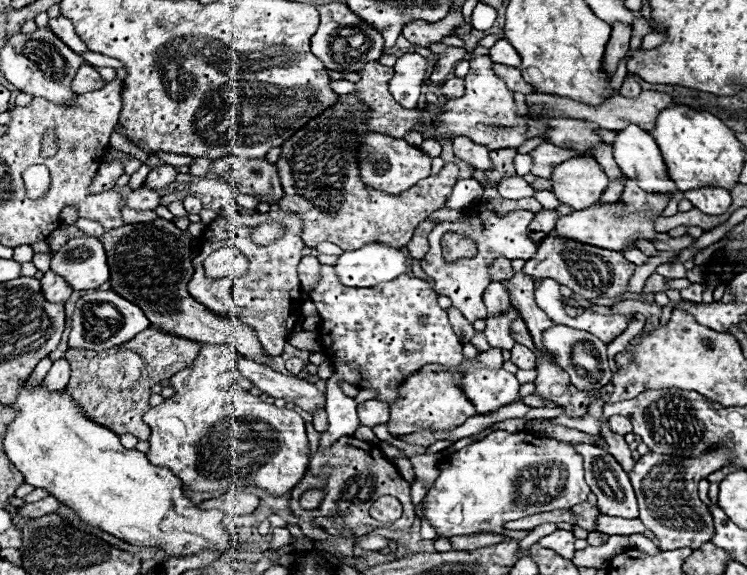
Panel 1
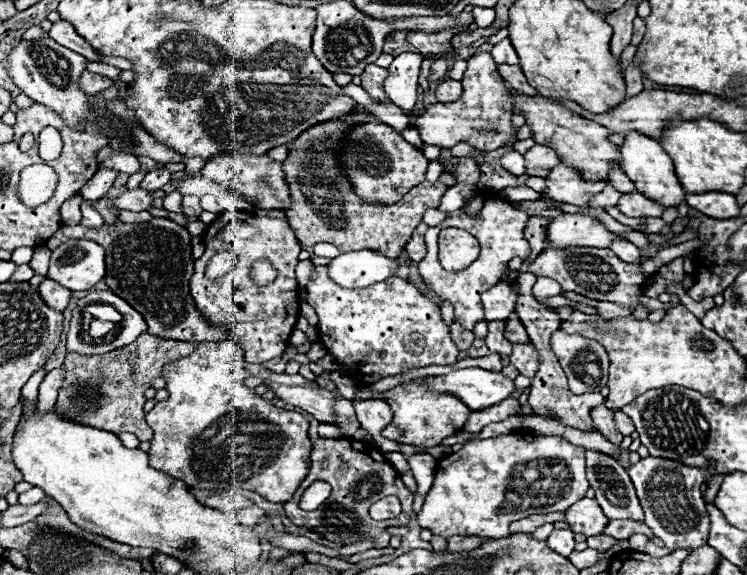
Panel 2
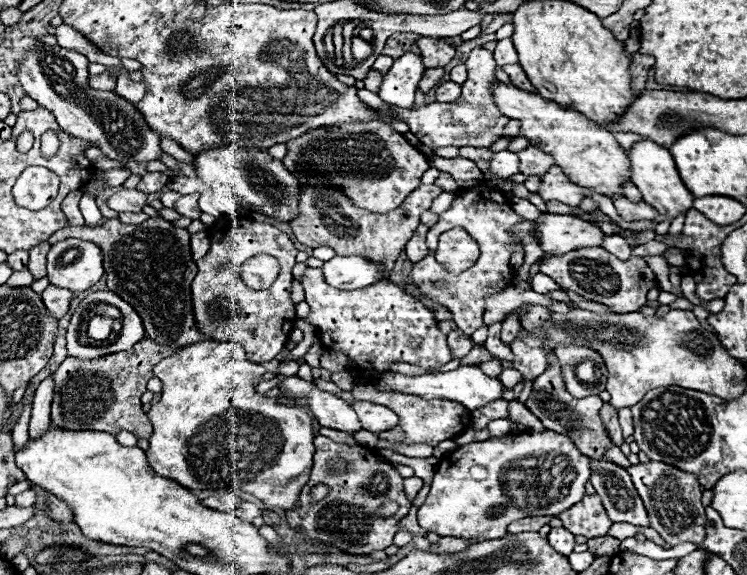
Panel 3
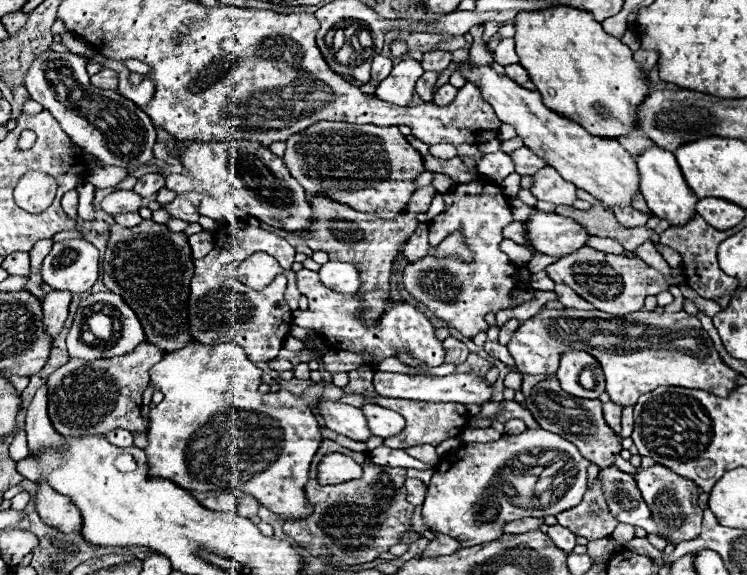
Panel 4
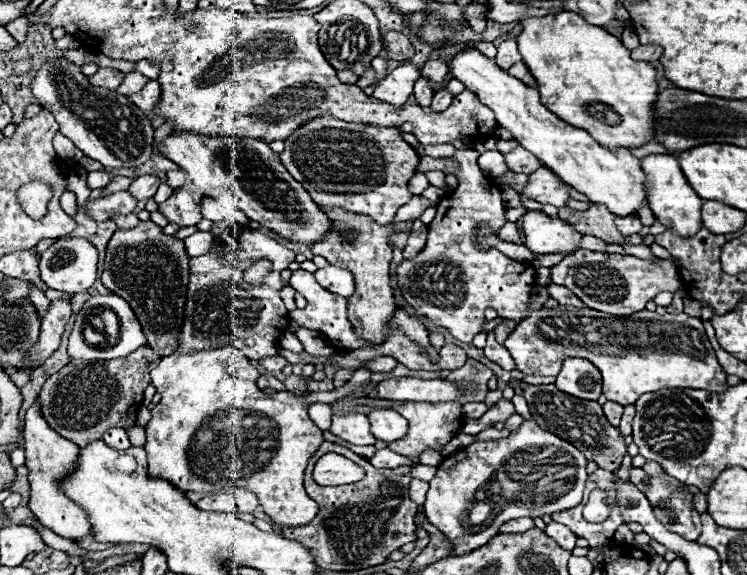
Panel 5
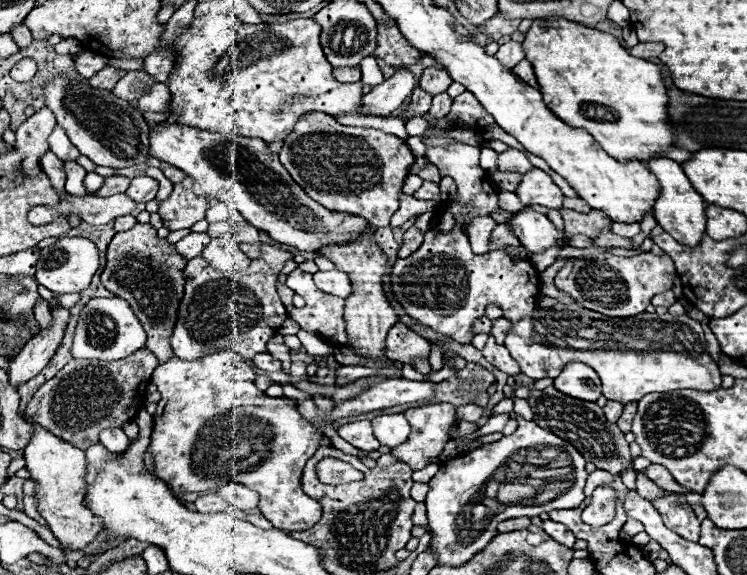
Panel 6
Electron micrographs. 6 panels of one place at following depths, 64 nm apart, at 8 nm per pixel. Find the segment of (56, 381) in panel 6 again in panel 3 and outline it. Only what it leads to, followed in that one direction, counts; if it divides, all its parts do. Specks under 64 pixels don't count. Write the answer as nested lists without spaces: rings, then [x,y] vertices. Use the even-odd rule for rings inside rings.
[[[142,338],[132,350],[100,356],[94,360],[66,358],[54,374],[54,384],[60,386],[52,400],[52,420],[58,428],[70,430],[96,430],[116,434],[118,430],[128,430],[136,438],[148,438],[152,434],[152,424],[142,412],[140,396],[146,390],[146,382],[152,378],[152,368],[158,360],[172,356],[180,348],[160,346],[150,338]]]

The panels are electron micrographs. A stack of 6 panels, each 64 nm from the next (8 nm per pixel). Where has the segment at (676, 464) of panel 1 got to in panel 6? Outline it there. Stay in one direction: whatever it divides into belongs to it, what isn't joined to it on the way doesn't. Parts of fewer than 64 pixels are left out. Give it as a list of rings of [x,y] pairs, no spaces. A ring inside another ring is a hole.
[[[670,492],[670,496],[666,496],[662,500],[656,500],[654,506],[660,512],[666,528],[670,528],[672,532],[676,532],[684,540],[698,542],[700,522],[696,518],[694,510],[688,504],[680,504],[678,502],[678,494]]]

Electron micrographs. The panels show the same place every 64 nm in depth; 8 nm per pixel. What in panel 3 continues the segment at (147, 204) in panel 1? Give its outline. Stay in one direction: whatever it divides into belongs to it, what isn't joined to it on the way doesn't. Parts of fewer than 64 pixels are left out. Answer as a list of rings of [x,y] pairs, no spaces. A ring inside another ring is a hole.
[[[120,190],[112,194],[106,204],[116,212],[142,212],[142,208],[146,206],[146,194],[138,190]]]

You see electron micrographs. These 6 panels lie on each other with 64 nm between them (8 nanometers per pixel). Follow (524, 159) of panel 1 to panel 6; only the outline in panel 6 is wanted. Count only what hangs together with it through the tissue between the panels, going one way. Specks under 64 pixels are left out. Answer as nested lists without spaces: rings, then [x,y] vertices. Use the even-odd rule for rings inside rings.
[[[482,148],[480,152],[480,166],[486,170],[486,172],[496,172],[496,160],[498,160],[498,152],[490,150],[490,148]]]

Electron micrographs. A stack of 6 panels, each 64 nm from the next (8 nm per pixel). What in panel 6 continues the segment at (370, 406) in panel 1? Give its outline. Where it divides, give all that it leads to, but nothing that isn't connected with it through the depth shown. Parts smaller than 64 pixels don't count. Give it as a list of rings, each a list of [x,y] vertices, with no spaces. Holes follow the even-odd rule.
[[[384,414],[372,420],[374,436],[380,440],[382,446],[396,448],[398,444],[406,442],[406,436],[410,434],[410,424],[402,414]]]

